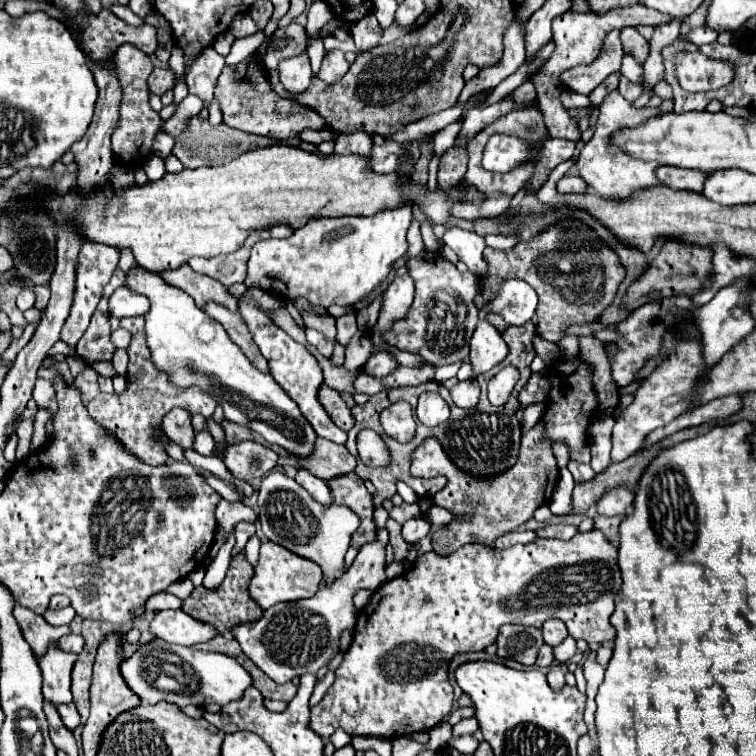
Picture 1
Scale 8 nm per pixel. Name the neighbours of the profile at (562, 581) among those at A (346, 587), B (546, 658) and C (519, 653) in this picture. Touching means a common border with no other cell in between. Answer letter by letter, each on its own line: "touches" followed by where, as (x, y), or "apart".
A: touches (356, 619)
B: apart
C: touches (515, 624)

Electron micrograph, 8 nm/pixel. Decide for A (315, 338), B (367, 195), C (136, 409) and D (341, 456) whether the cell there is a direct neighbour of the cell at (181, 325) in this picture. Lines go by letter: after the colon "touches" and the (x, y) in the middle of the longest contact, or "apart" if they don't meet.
A: apart
B: touches (171, 285)
C: touches (167, 371)
D: touches (310, 454)

